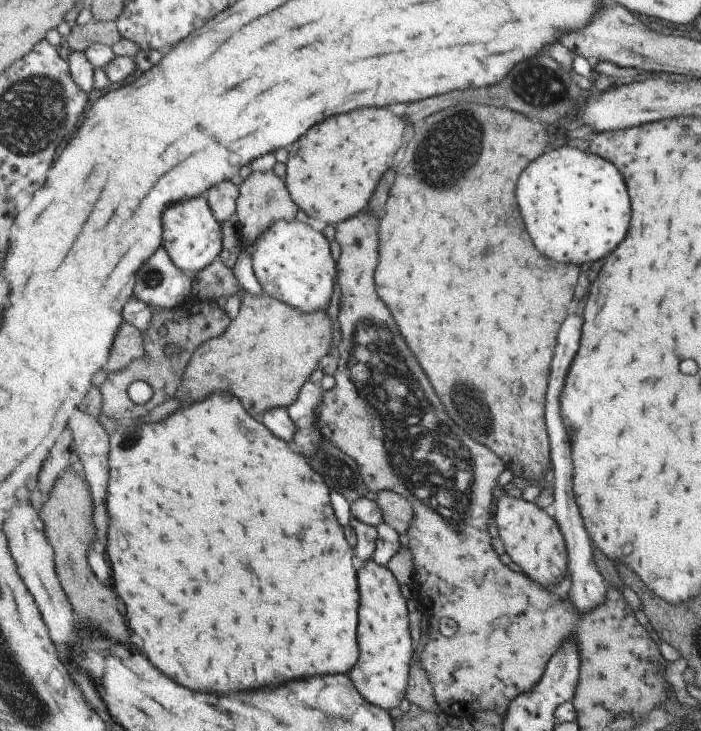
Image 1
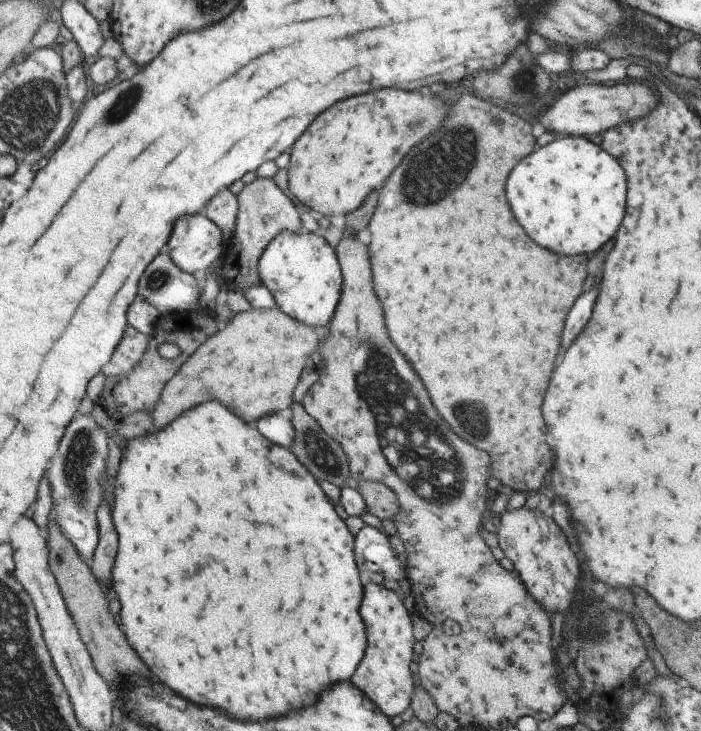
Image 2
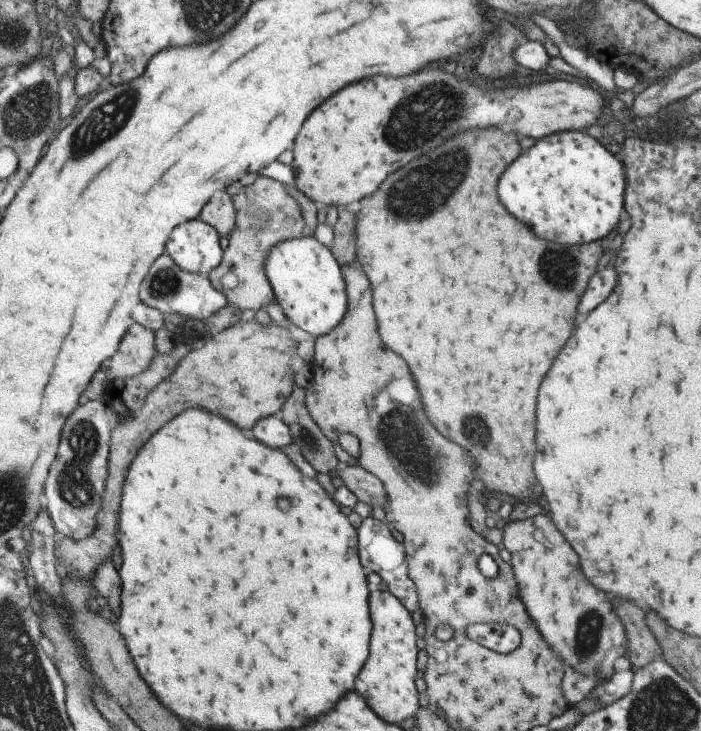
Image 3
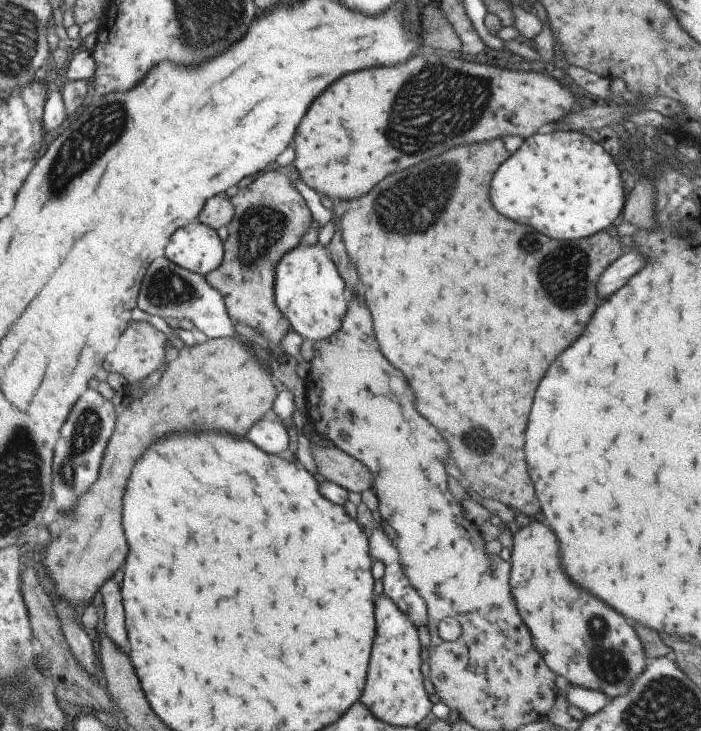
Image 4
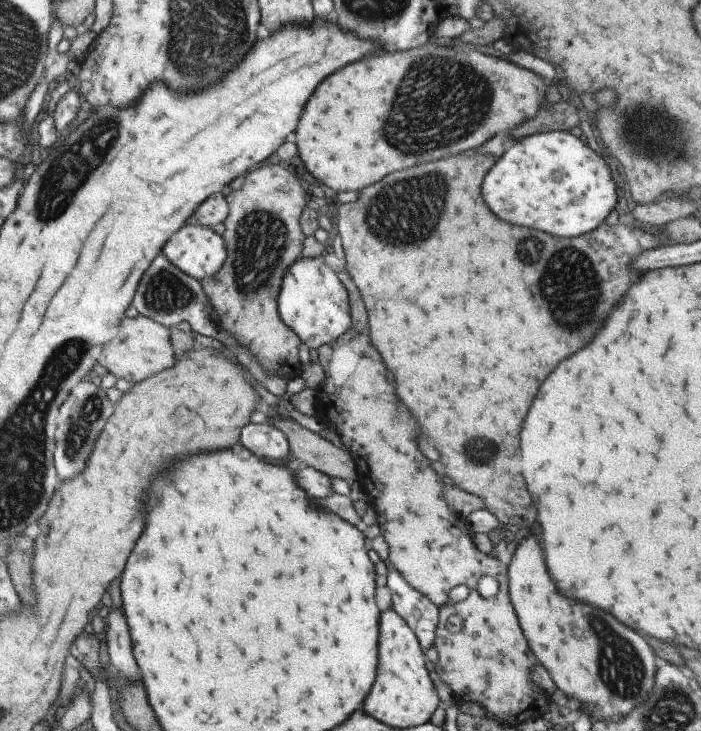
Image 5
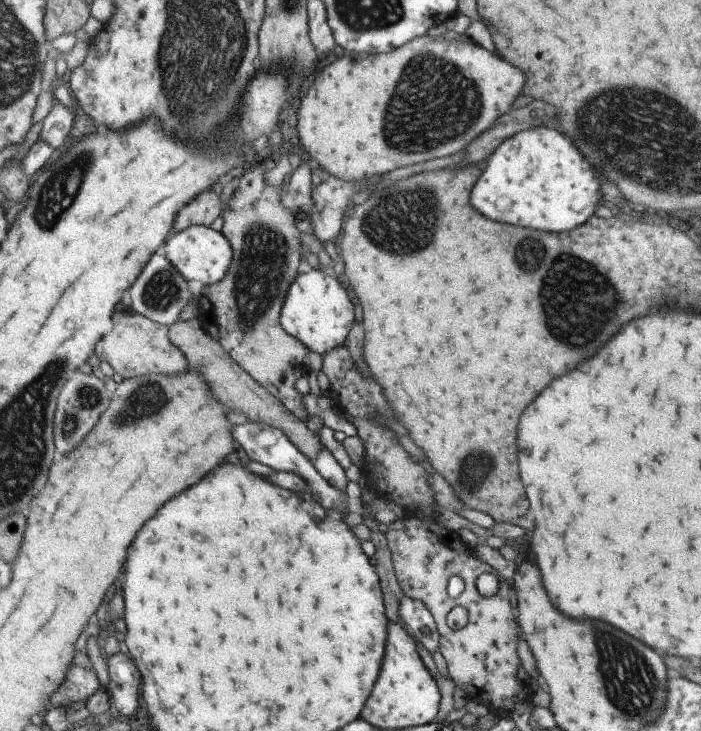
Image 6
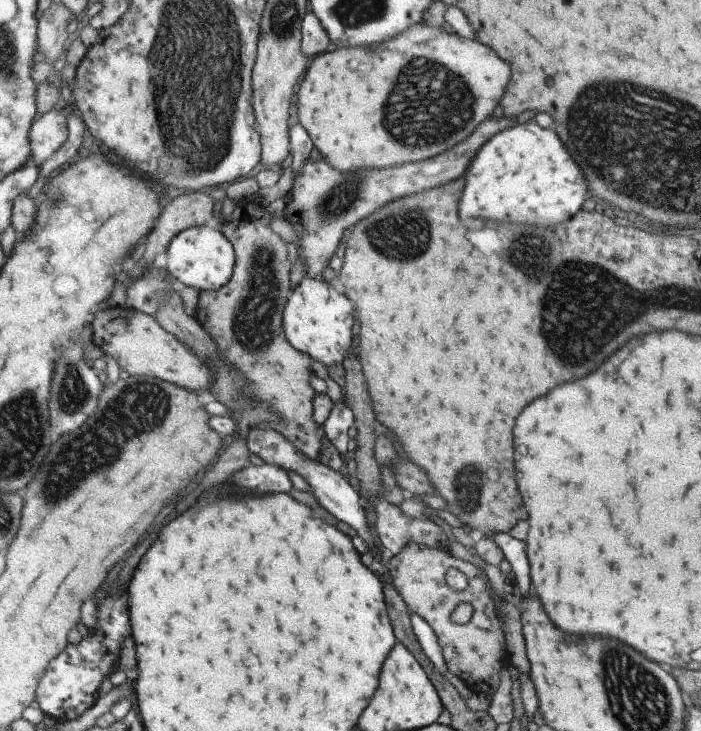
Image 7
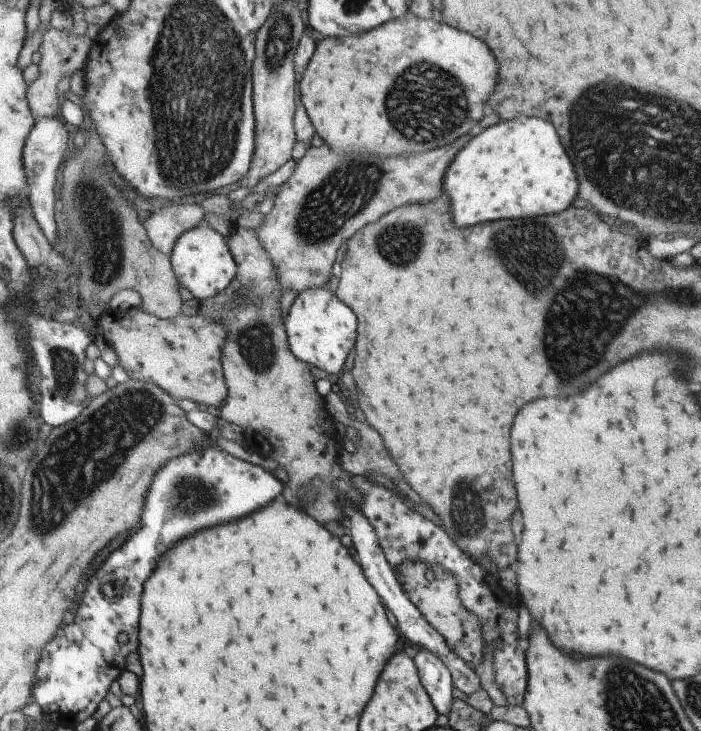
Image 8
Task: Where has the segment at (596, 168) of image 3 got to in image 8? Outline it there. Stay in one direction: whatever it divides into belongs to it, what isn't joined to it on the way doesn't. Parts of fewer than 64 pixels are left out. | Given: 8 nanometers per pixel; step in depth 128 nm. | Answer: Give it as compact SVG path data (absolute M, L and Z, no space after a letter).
M517 116L481 130L453 160L445 174L444 194L451 198L457 226L475 226L501 218L561 214L577 198L579 180L557 128L543 118Z

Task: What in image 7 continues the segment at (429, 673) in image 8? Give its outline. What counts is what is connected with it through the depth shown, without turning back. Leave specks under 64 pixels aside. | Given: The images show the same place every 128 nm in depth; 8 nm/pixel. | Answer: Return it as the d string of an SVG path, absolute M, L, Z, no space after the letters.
M415 612L412 613L412 625L415 634L417 634L420 648L427 654L427 658L431 660L431 664L433 664L441 674L447 674L447 661L445 660L444 652L439 638L437 638L437 634L435 634L435 630L431 628L429 622L427 622L421 614Z

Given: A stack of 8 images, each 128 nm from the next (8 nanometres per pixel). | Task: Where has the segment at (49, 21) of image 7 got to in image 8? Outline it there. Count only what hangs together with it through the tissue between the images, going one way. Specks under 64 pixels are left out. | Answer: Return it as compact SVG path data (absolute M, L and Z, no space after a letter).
M52 27L44 32L37 49L40 54L40 60L37 63L39 76L27 88L31 112L35 112L37 119L61 115L63 97L59 93L59 82L61 82L63 76L72 76L85 67L94 43L93 40L93 38L87 36L71 36L69 31L57 30Z

